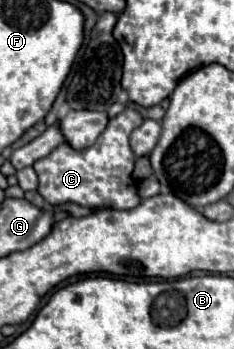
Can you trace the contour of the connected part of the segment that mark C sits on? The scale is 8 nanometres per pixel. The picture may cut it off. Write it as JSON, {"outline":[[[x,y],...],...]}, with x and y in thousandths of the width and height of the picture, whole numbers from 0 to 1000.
{"outline":[[[534,312],[491,341],[466,347],[449,375],[415,404],[355,427],[312,433],[295,415],[252,415],[201,450],[141,467],[141,484],[167,501],[167,553],[175,564],[244,593],[269,582],[329,582],[355,593],[483,593],[483,599],[568,599],[594,587],[585,530],[560,513],[577,444],[551,421],[551,387],[611,352],[611,335],[577,312]]]}

